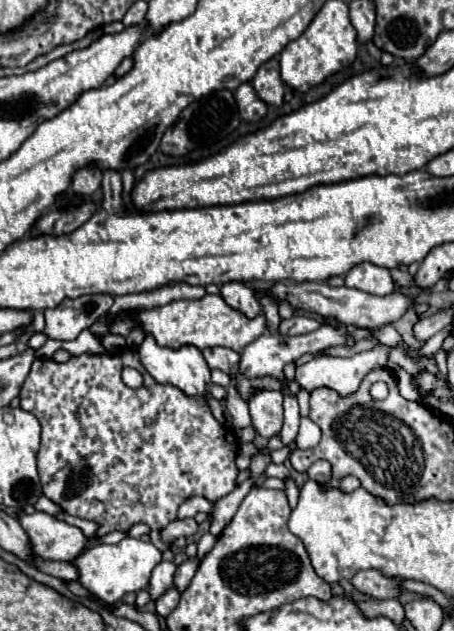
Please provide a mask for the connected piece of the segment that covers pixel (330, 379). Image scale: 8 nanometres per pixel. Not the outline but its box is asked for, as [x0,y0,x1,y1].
[293,343,393,395]

